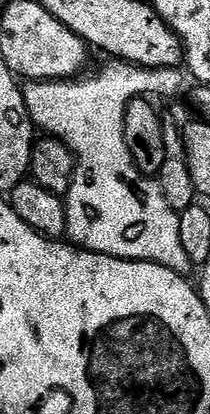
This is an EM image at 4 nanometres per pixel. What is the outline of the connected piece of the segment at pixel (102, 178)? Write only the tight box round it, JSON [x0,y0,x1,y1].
[24,61,194,276]

